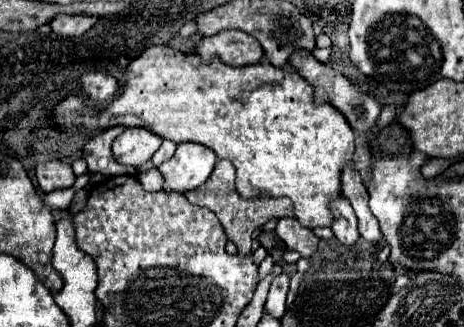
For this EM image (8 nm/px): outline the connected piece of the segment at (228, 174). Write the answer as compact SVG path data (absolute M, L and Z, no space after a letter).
M217 161L213 173L209 175L209 179L199 187L199 189L191 189L185 193L185 197L193 203L193 205L201 205L211 209L217 219L221 221L227 237L237 245L237 249L241 251L241 255L251 253L251 237L253 231L259 229L265 221L269 221L271 217L291 217L293 215L293 203L285 197L263 197L263 199L243 199L237 195L235 191L235 169L231 161Z

